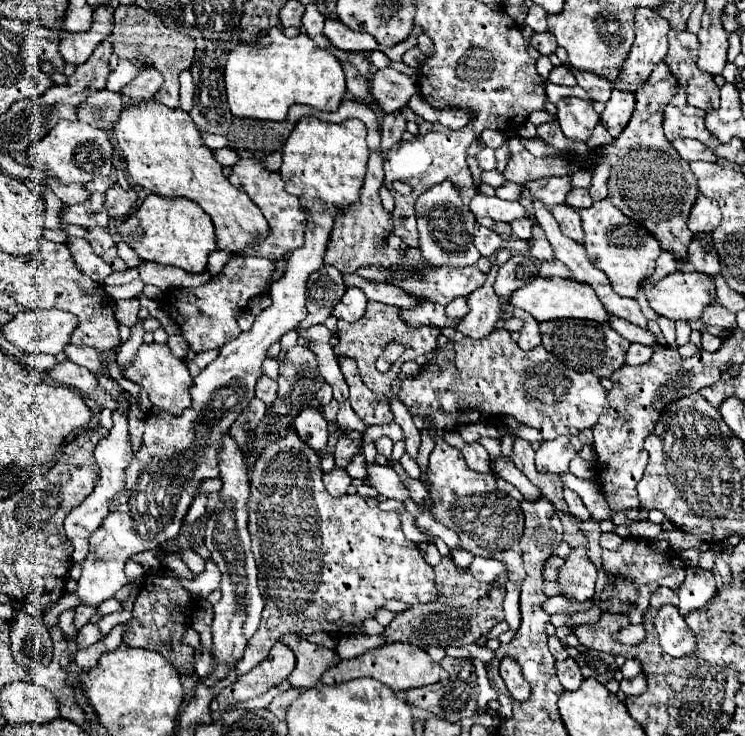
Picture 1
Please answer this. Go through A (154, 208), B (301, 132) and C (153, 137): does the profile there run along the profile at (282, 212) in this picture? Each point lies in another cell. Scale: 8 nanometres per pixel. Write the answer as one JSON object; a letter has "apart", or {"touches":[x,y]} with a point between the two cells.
{"A":"apart","B":{"touches":[291,193]},"C":{"touches":[258,209]}}

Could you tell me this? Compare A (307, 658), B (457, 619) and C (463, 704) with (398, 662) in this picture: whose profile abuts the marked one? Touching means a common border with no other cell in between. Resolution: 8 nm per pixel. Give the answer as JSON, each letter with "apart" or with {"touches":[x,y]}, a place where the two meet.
{"A":{"touches":[327,669]},"B":{"touches":[405,642]},"C":{"touches":[431,683]}}

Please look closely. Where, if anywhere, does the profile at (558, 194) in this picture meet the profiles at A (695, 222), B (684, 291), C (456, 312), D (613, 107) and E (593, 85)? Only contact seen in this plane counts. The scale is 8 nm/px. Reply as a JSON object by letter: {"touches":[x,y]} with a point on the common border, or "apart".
{"A":"apart","B":"apart","C":"apart","D":"apart","E":"apart"}

